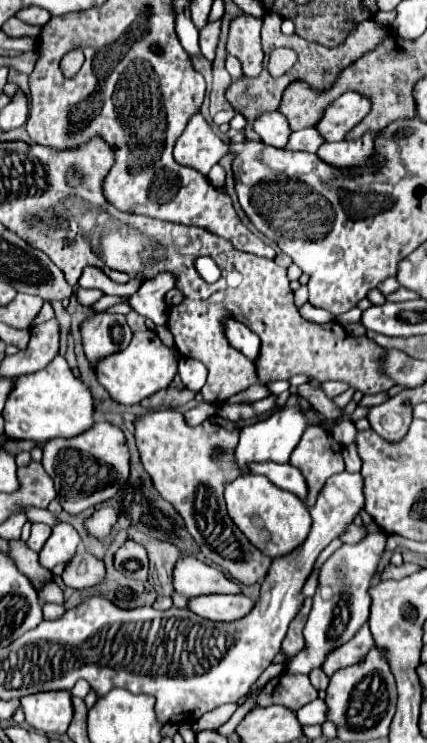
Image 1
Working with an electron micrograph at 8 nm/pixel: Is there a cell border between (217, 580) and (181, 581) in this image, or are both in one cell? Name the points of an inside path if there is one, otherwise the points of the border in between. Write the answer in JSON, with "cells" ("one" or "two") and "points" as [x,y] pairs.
{"cells":"one","points":[[199,571]]}

